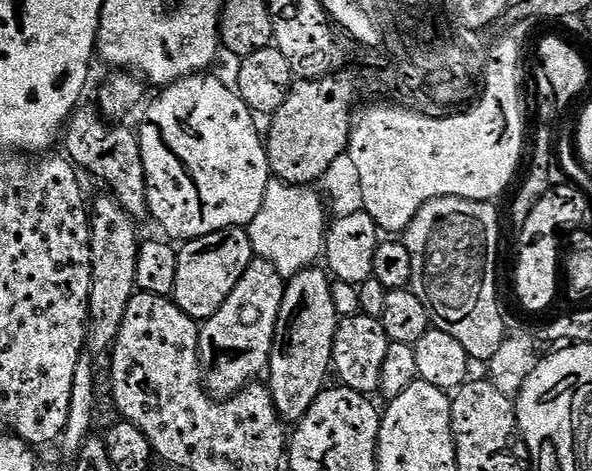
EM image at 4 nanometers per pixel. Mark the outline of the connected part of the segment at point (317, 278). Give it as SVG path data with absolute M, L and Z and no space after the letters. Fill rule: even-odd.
M307 267L298 276L290 278L282 294L282 309L280 310L279 322L282 328L286 329L285 347L278 348L278 356L275 356L275 362L273 363L274 377L269 389L271 396L274 397L274 407L278 409L279 413L287 421L290 419L291 422L299 421L302 417L302 408L312 406L317 396L327 387L326 375L331 375L332 372L334 340L339 334L338 322L340 315L334 305L334 289L331 277L325 272L326 277L316 267ZM298 376L306 376L306 384L302 384L302 380L298 380Z

